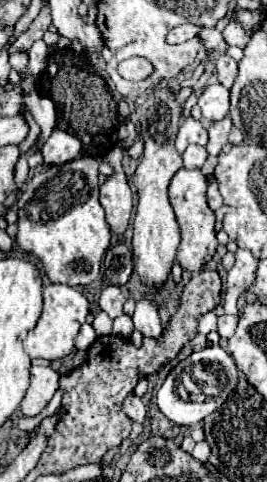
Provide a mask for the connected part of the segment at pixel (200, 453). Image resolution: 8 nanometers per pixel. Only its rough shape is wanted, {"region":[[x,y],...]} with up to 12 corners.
{"region":[[199,441],[191,455],[207,463],[211,447],[207,441]]}

